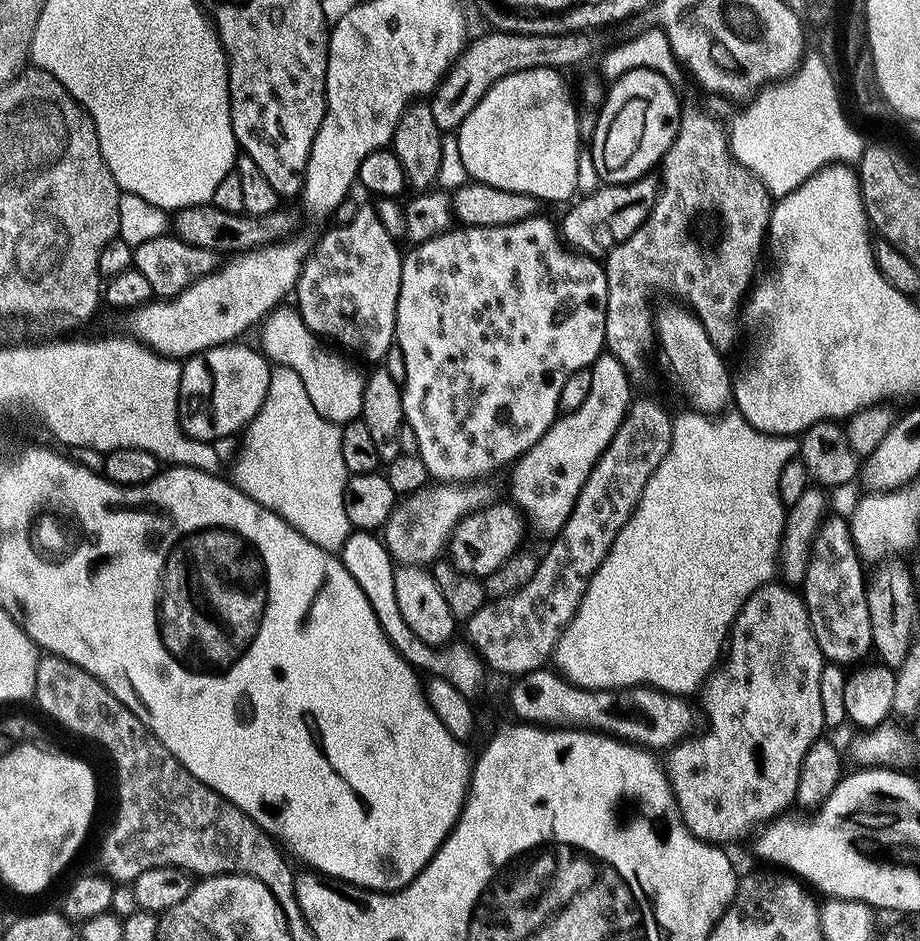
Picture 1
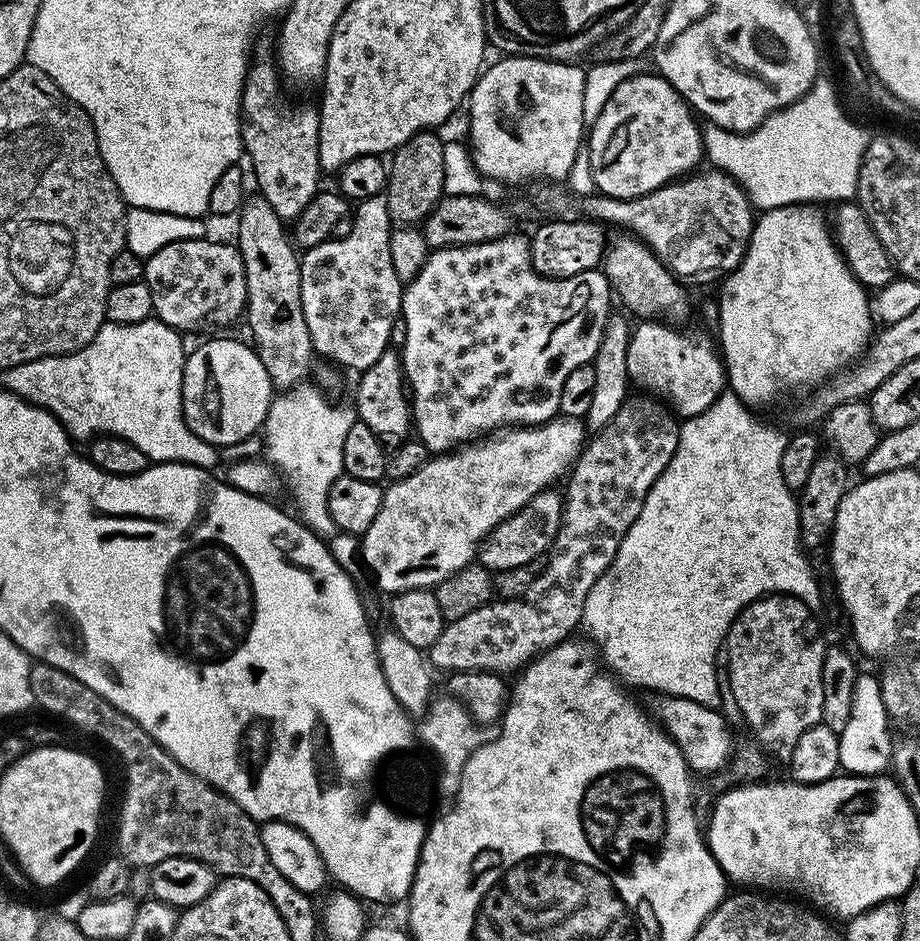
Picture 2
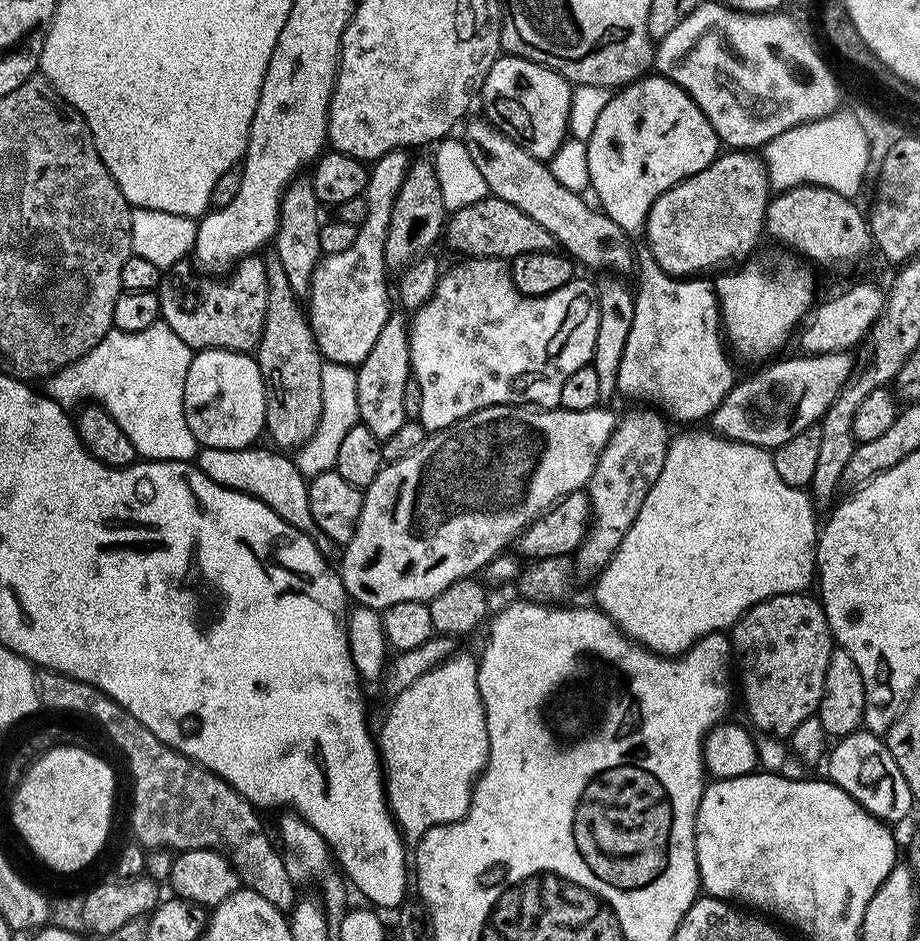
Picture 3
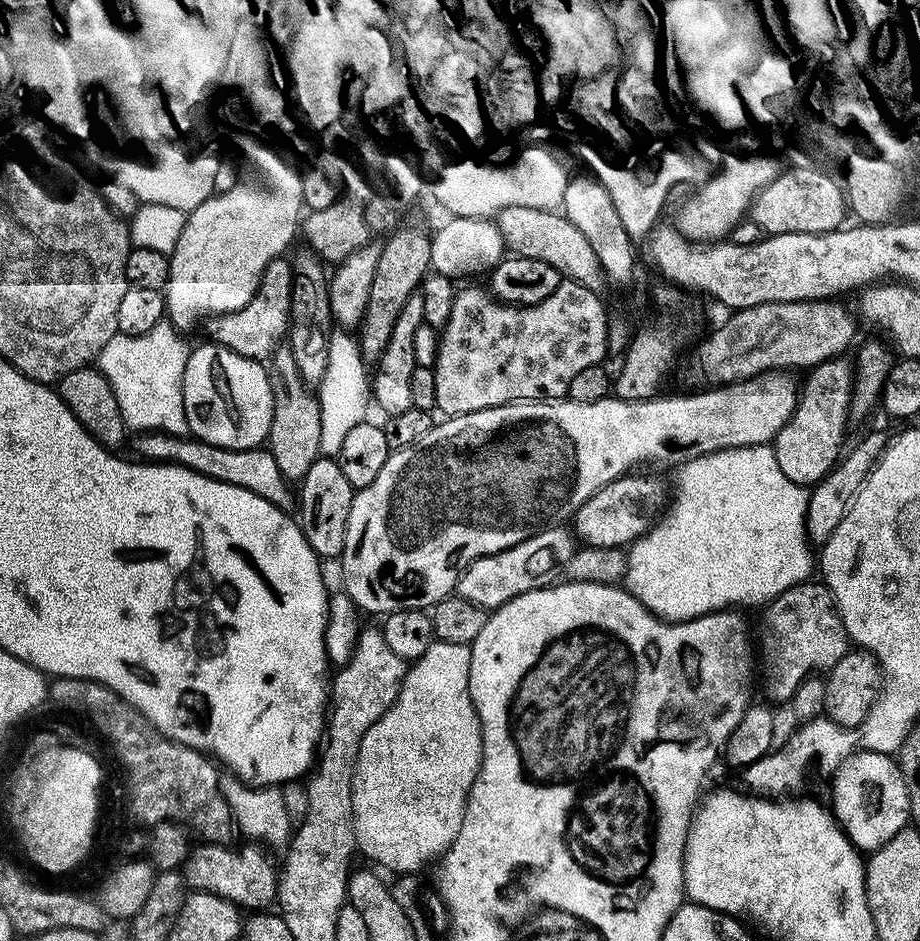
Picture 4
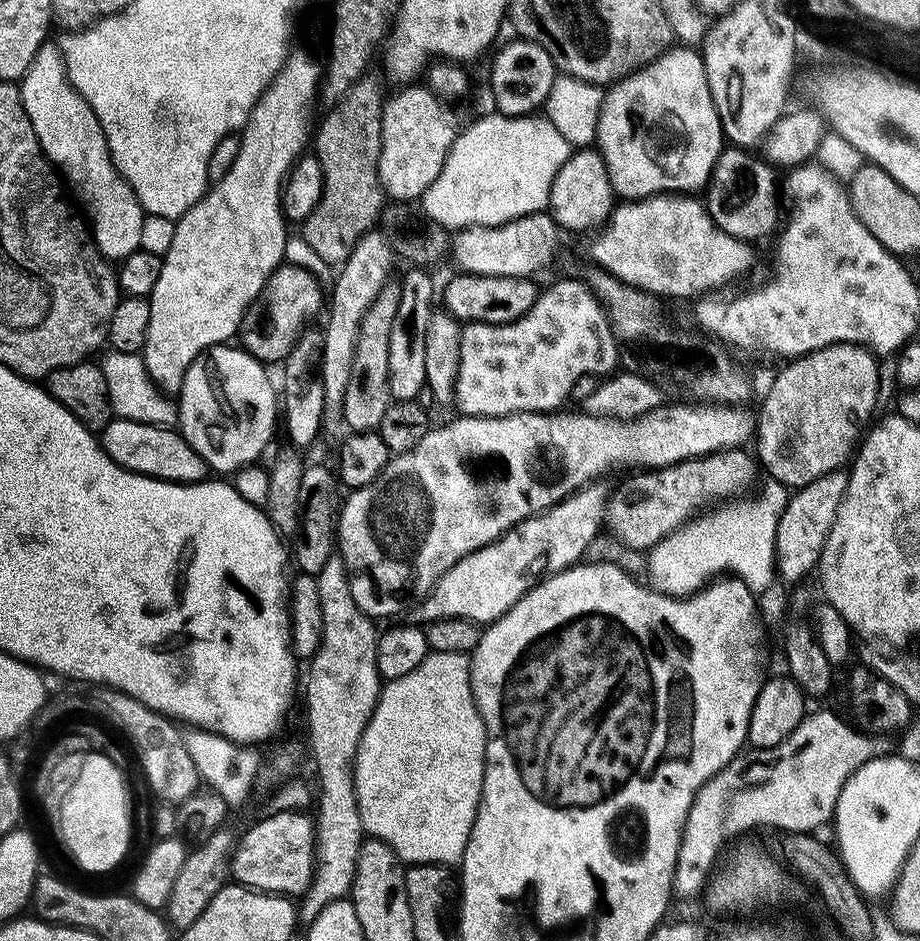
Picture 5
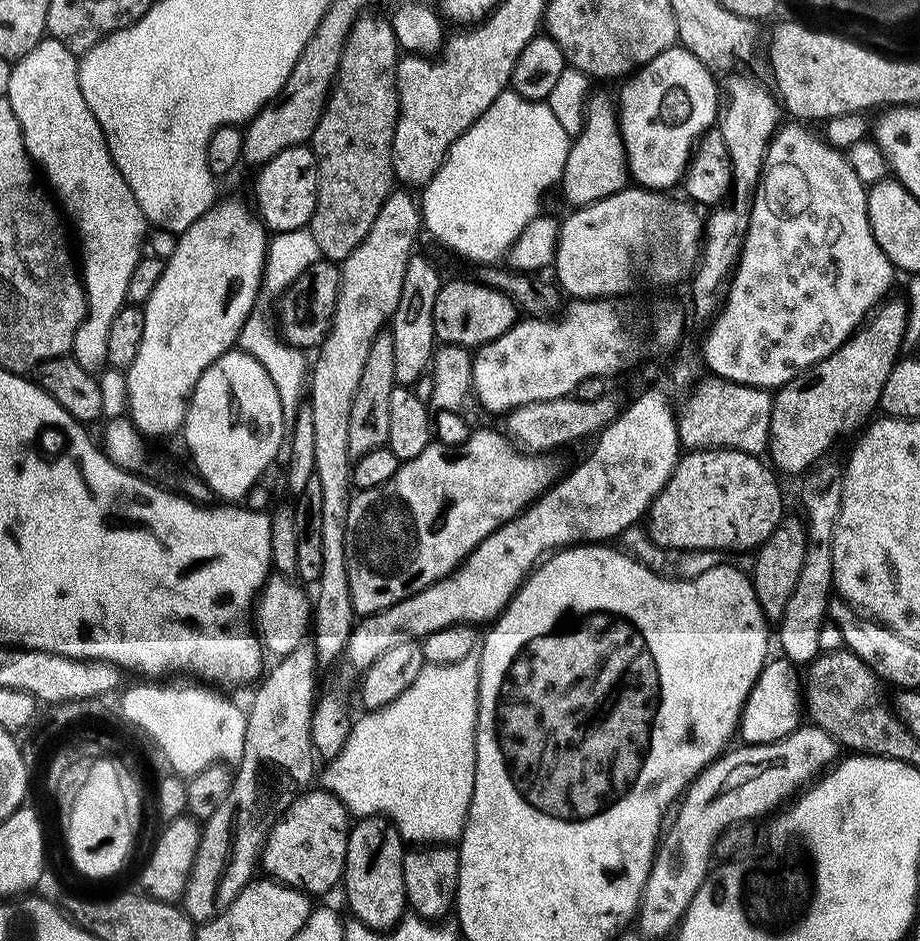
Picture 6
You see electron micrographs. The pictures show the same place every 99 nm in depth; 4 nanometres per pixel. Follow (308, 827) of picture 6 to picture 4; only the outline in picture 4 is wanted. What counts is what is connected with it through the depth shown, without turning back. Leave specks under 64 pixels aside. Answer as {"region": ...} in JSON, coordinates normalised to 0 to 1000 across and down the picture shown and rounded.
{"region":[[[268,895],[262,901],[252,901],[248,897],[223,896],[223,901],[214,900],[203,919],[205,932],[213,931],[212,943],[218,948],[232,948],[253,957],[270,967],[287,967],[291,960],[302,952],[302,922],[296,919],[286,900]]]}

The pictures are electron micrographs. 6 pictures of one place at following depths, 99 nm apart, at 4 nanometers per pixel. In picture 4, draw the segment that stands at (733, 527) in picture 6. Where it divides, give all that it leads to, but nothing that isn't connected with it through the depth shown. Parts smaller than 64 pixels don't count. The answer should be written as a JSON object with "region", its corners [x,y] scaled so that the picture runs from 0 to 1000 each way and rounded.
{"region":[[[691,504],[674,506],[637,529],[624,549],[624,565],[632,579],[641,582],[678,582],[686,579],[688,574],[695,574],[718,547],[724,536],[724,519],[722,523],[721,516],[709,506],[687,505]]]}

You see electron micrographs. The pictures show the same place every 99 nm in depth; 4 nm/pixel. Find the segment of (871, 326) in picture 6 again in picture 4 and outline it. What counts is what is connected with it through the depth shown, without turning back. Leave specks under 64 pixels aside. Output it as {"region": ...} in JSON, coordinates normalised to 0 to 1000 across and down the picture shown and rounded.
{"region":[[[904,380],[877,396],[878,402],[871,407],[865,423],[865,435],[837,473],[846,499],[859,512],[875,516],[888,514],[915,484],[913,470],[920,456],[927,406],[927,390],[918,383]]]}

